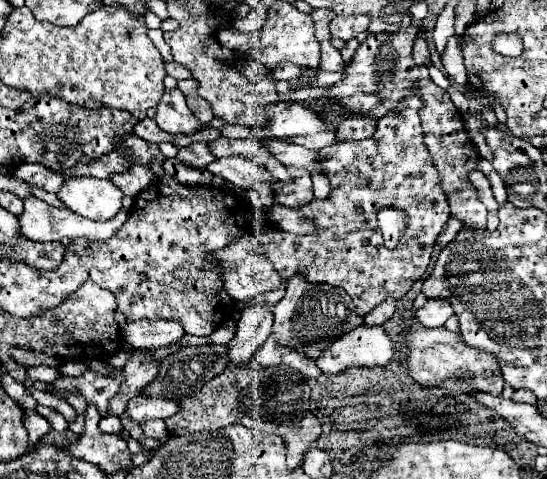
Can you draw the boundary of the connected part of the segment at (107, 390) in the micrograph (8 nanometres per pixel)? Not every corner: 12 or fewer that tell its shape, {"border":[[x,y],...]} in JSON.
{"border":[[88,369],[76,379],[60,377],[54,387],[62,395],[78,389],[104,417],[108,399],[116,395],[122,373],[104,377]]}

